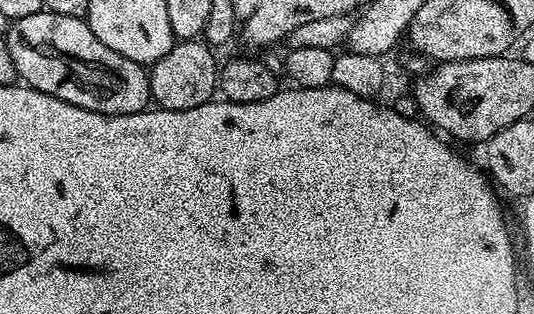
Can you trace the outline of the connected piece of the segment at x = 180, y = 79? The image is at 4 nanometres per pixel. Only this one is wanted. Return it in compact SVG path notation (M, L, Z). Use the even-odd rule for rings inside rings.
M199 38L175 43L169 54L165 54L149 68L149 90L154 107L184 112L212 103L219 86L220 70L220 65L215 64L214 55L216 53Z

